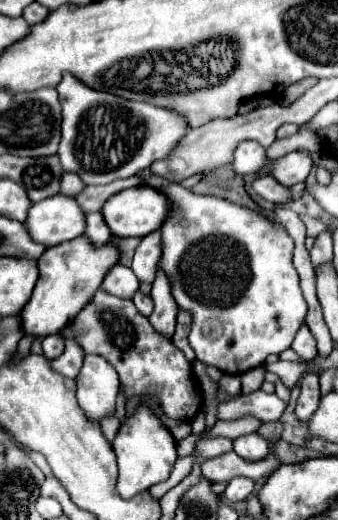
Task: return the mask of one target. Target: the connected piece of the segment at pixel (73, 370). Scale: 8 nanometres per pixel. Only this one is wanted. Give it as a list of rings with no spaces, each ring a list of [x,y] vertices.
[[[66,342],[64,354],[56,360],[50,360],[50,366],[62,376],[76,378],[82,368],[82,362],[84,362],[84,352],[80,350],[80,346],[76,346],[76,342]]]

